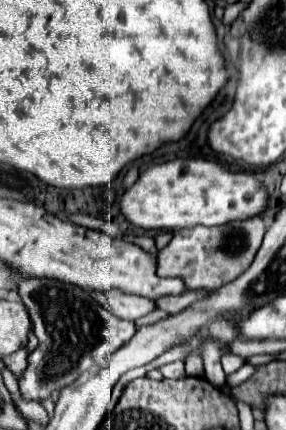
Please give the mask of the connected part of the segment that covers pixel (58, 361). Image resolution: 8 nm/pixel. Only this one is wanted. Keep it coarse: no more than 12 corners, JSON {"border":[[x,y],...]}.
{"border":[[23,278],[39,346],[19,378],[43,402],[135,334],[85,290]]}

